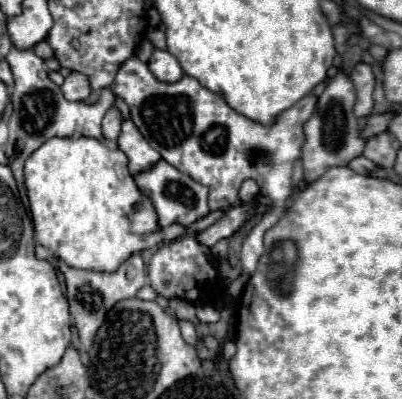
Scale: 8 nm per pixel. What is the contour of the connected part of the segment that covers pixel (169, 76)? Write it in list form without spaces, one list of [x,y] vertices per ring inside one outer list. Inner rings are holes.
[[[157,48],[153,50],[153,54],[149,58],[149,70],[161,82],[177,82],[183,76],[183,70],[181,70],[177,58],[171,56],[169,52],[163,52],[163,50],[157,50]]]

